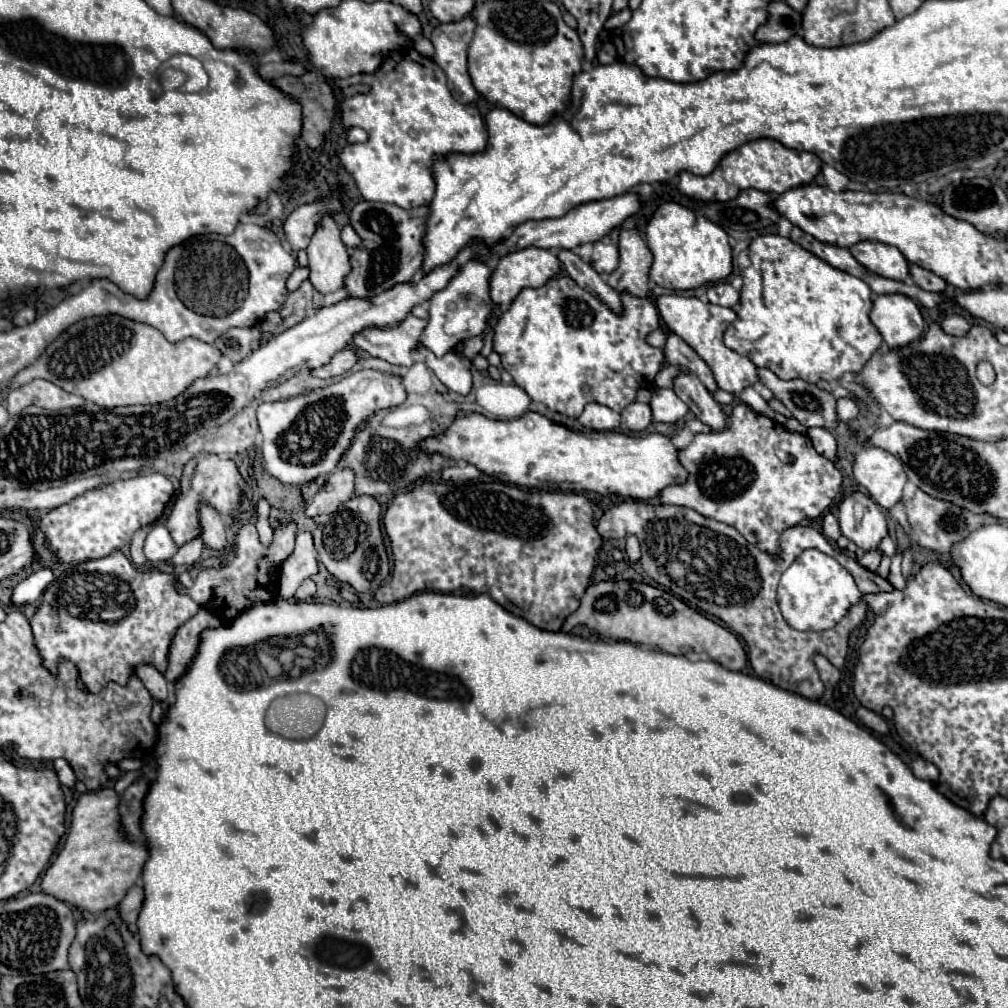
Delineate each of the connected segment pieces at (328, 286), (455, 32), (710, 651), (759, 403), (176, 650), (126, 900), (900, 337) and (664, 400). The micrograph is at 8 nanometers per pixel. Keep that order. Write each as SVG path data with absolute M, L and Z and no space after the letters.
M323 217L311 237L311 243L307 245L307 255L311 267L309 281L319 293L327 295L345 287L345 277L351 273L351 263L333 217Z
M465 17L463 21L457 21L457 23L441 23L431 33L431 43L435 47L433 61L445 71L451 95L459 103L475 103L479 99L479 91L473 87L469 71L467 71L467 49L473 35L475 35L475 21L471 17Z
M609 579L589 585L581 597L579 609L565 619L561 629L571 631L575 625L587 625L599 635L617 641L629 641L635 645L657 645L665 653L705 653L709 659L721 663L731 671L741 671L747 663L745 649L741 653L741 643L729 629L687 607L673 593L645 583Z
M747 387L741 395L739 395L739 399L743 401L743 403L747 403L751 409L755 409L757 413L761 413L761 415L767 415L769 419L773 419L773 421L777 421L777 423L785 423L787 419L785 419L785 415L781 415L781 413L777 413L777 411L773 411L771 407L769 407L769 403L753 389L753 387Z
M201 607L199 613L195 617L191 617L191 621L185 621L177 633L175 633L175 641L171 641L171 649L167 653L167 673L165 679L169 683L175 683L177 677L183 675L183 671L187 669L187 665L191 663L197 645L199 645L199 633L205 627L217 627L221 623L221 619L211 613L211 609Z
M133 885L127 891L127 895L123 897L123 901L115 907L115 909L119 909L119 915L123 917L123 921L127 921L127 927L131 933L137 933L135 921L137 921L137 915L141 911L141 903L143 903L143 887Z
M879 295L873 301L871 309L871 323L879 329L883 341L889 345L889 349L897 349L903 345L909 345L911 341L919 339L923 333L923 317L915 301L911 301L905 295Z
M655 389L649 407L653 411L653 421L663 423L677 423L689 411L689 407L677 397L673 389Z

